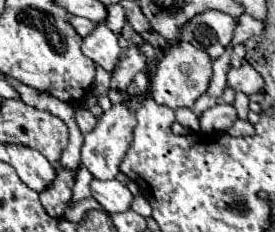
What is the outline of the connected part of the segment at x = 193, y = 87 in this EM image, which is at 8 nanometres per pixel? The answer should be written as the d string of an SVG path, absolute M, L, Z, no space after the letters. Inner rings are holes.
M180 42L172 48L166 48L164 58L158 64L156 76L152 78L152 96L158 104L168 106L172 110L178 108L192 108L194 102L206 92L208 82L210 82L210 66L212 66L212 58L208 58L208 54L204 54L204 50L194 48L190 42Z

